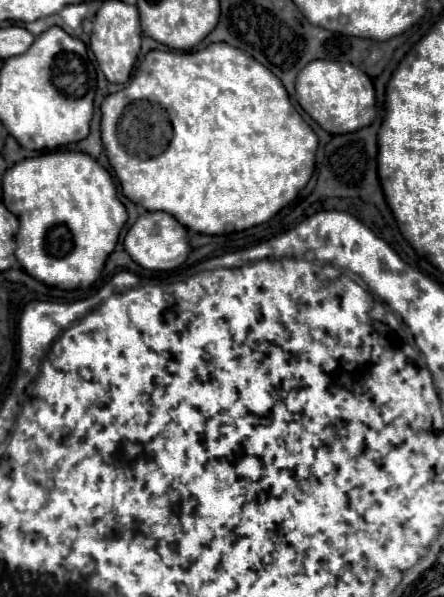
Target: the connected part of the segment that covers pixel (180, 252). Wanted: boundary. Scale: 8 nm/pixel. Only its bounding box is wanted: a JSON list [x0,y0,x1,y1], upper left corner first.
[124,211,190,271]

